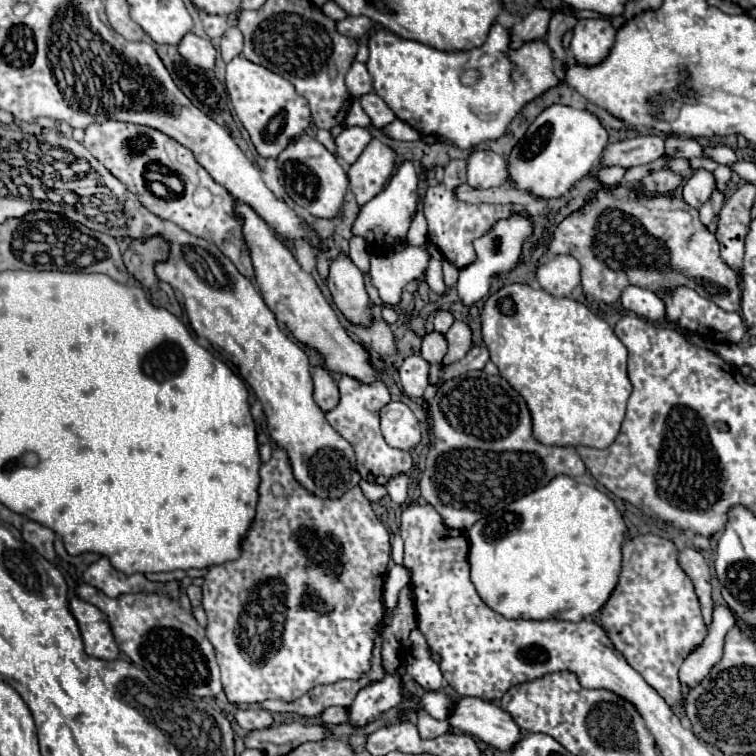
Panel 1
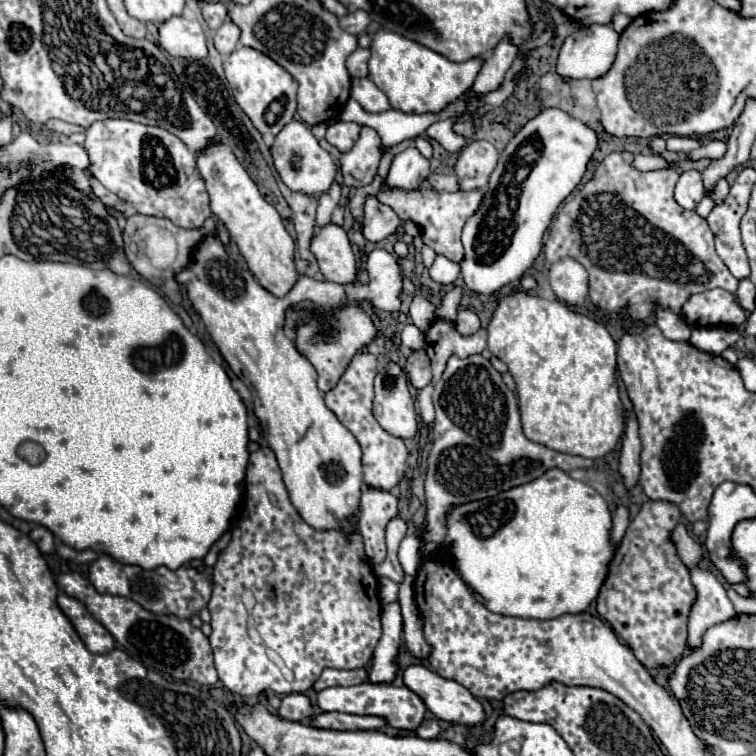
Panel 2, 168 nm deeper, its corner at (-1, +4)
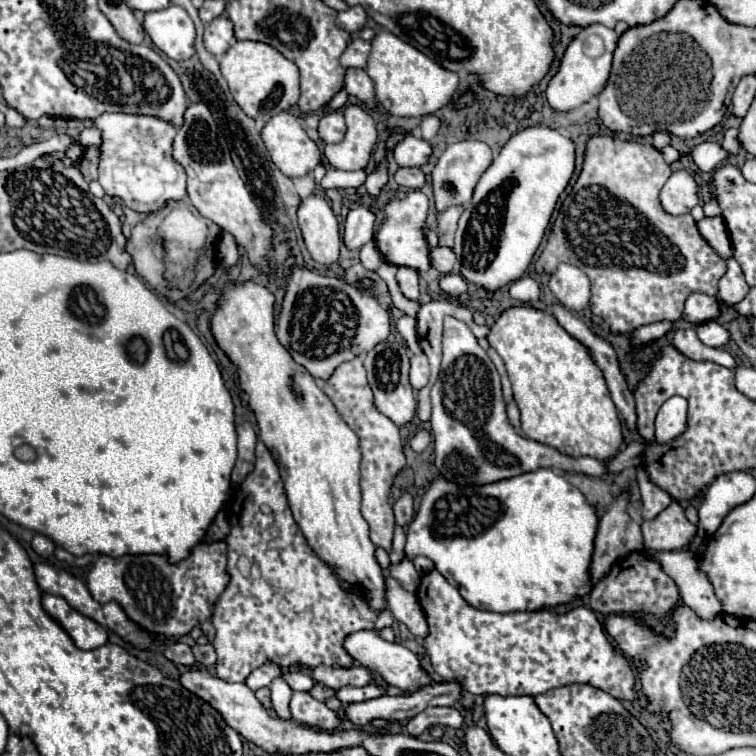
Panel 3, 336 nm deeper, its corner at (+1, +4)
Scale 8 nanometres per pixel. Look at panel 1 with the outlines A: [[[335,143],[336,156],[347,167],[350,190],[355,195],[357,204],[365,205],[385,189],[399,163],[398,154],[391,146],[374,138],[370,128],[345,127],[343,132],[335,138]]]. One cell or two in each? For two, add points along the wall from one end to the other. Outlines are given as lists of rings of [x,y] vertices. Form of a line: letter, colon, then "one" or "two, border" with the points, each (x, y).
A: two, border (373, 137), (356, 160), (347, 167)

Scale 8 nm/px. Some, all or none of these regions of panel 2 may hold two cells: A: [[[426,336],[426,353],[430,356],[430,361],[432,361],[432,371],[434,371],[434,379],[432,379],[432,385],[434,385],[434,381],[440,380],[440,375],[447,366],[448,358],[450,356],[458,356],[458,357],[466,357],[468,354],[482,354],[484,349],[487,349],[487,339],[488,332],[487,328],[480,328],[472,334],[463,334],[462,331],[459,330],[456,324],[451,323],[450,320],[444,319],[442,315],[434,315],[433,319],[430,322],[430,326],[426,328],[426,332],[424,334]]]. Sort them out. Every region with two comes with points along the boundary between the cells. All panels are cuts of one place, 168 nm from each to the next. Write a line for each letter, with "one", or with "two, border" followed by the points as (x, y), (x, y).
A: one

